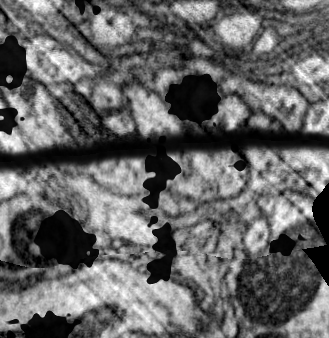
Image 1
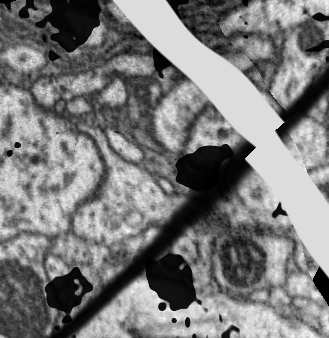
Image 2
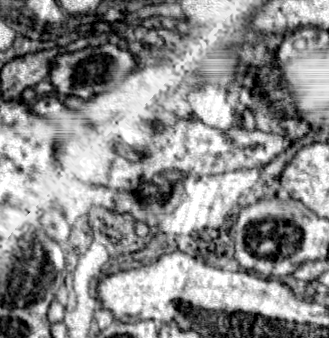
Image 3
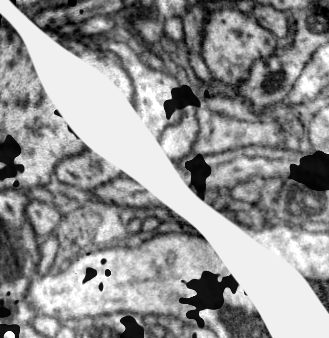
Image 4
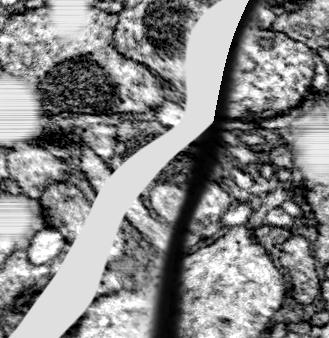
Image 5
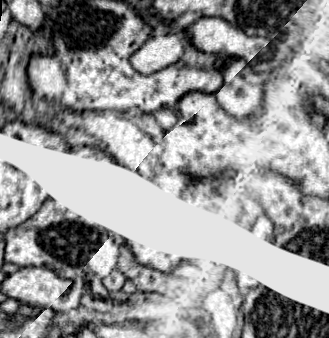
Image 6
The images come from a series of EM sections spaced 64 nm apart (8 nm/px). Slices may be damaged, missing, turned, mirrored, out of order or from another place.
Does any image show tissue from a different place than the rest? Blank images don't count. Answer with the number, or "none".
5

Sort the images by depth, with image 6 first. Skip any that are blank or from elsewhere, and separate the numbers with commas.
6, 3, 1, 2, 4

